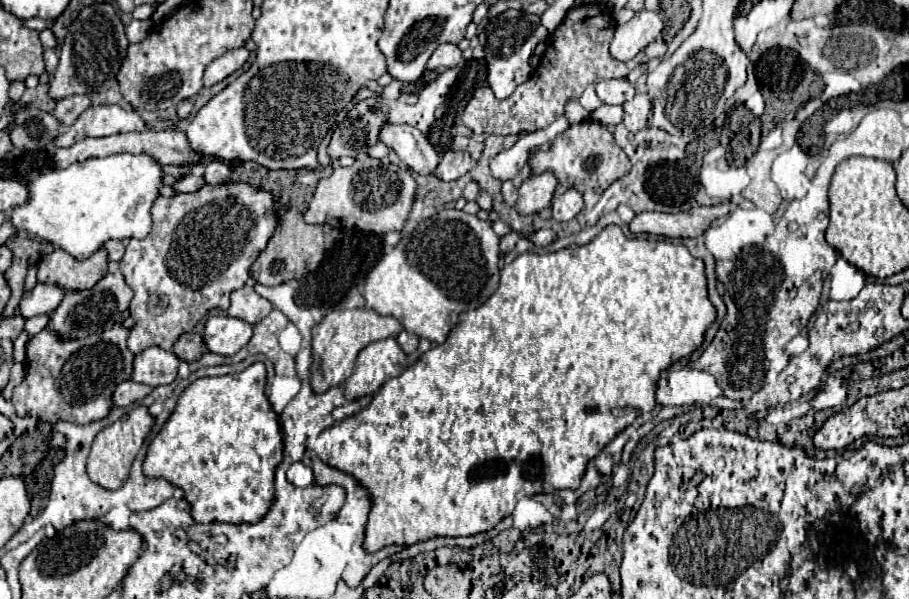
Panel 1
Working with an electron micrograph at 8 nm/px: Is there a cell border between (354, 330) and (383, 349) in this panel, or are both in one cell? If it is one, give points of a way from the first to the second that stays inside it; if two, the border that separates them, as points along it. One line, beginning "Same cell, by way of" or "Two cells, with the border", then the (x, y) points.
Two cells, with the border (342, 386), (346, 378), (352, 375), (354, 362), (360, 350), (378, 340), (385, 340), (386, 338), (396, 339)

